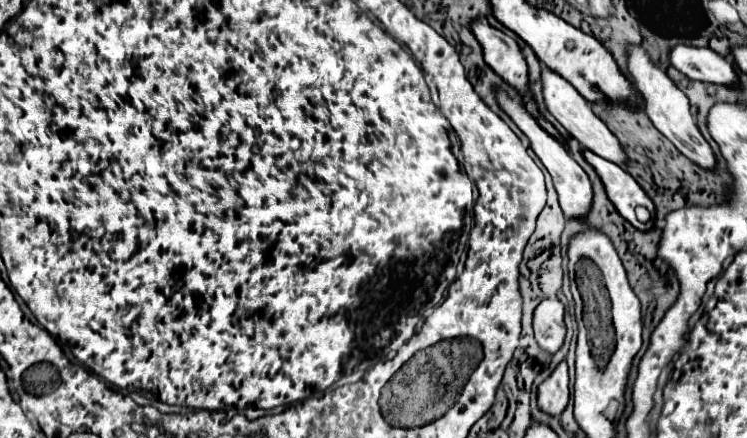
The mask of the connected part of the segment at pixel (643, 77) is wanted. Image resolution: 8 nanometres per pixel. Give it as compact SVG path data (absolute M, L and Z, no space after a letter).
M631 47L629 49L629 71L633 75L633 83L639 89L639 93L645 99L645 113L649 115L651 123L659 133L663 133L687 159L695 161L695 165L713 171L717 167L717 159L713 155L713 149L705 141L705 137L699 133L695 119L689 111L689 101L681 89L657 67L651 63L649 55L643 51L643 47Z

